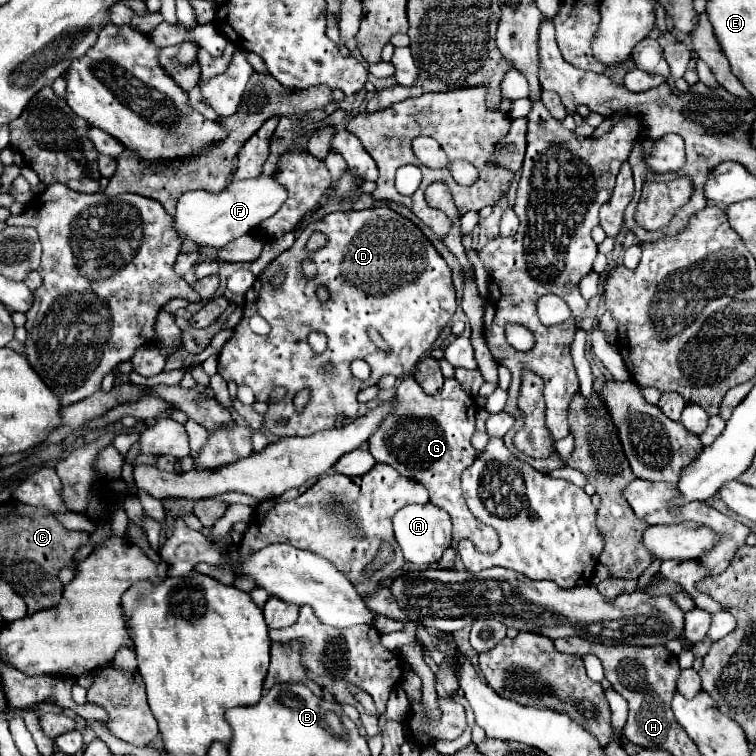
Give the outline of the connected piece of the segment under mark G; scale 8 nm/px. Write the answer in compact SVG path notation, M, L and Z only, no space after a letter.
M403 377L401 383L397 385L397 407L381 421L381 425L375 429L375 433L369 437L369 451L375 457L377 463L387 463L391 465L397 473L401 473L407 479L419 481L427 487L431 503L445 509L451 515L453 521L453 539L461 541L461 539L471 539L477 549L481 551L493 551L497 549L497 533L493 529L489 529L487 525L481 525L471 513L469 509L465 509L465 501L461 495L461 473L465 467L471 465L473 457L475 457L475 449L471 445L471 435L475 431L475 413L477 413L477 405L473 401L471 395L467 395L461 385L455 379L445 379L441 393L437 395L425 395L421 391L421 387L417 385L417 381L413 377Z

